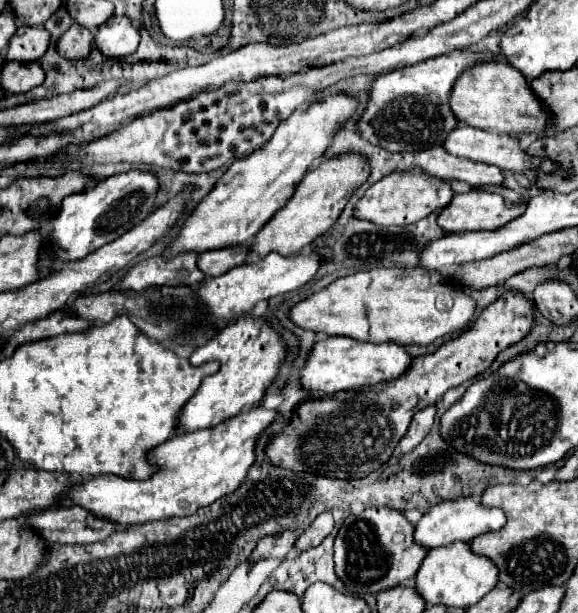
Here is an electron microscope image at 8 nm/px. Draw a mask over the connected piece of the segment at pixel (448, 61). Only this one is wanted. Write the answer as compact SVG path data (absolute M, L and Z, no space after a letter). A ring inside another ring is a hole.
M450 51L440 57L426 59L414 67L410 67L410 77L406 69L394 69L390 73L380 75L370 87L368 107L358 119L356 131L362 139L378 145L390 153L412 153L424 147L442 145L444 135L458 125L458 119L452 115L448 107L448 89L456 81L456 75L470 67L472 63L492 61L490 53L472 53L472 51Z

